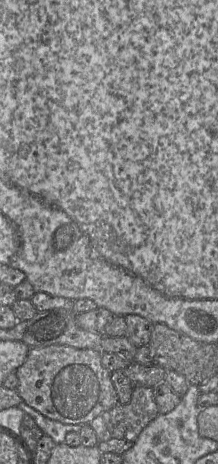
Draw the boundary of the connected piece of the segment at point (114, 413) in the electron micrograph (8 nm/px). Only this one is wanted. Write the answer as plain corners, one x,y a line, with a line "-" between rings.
135,385
128,404
102,412
89,425
99,442
123,439
134,443
142,430
159,415
153,389

